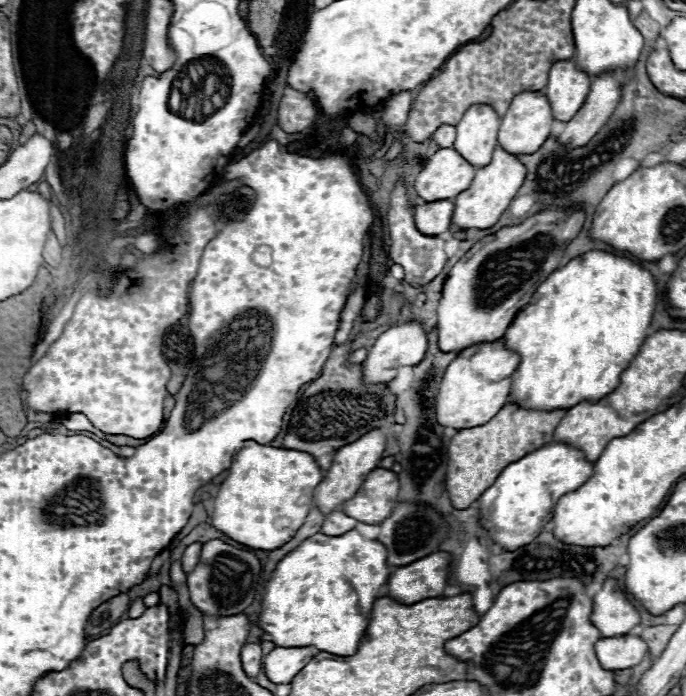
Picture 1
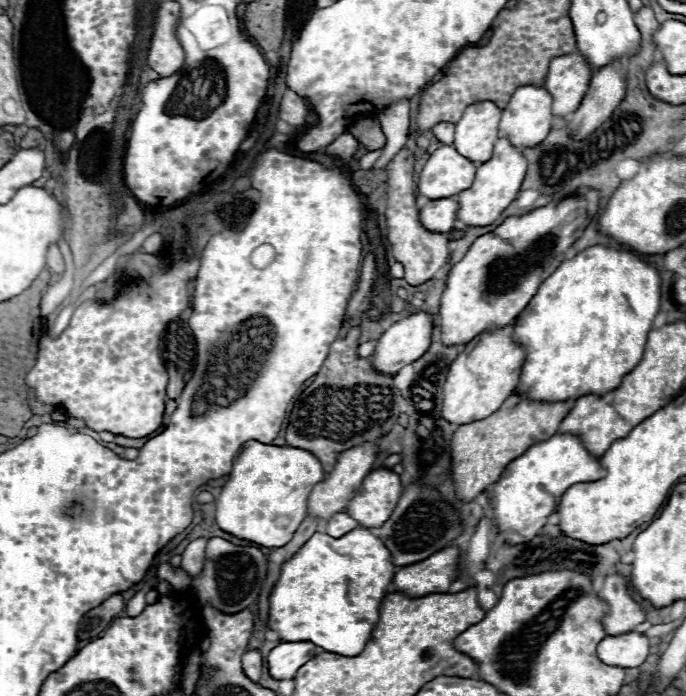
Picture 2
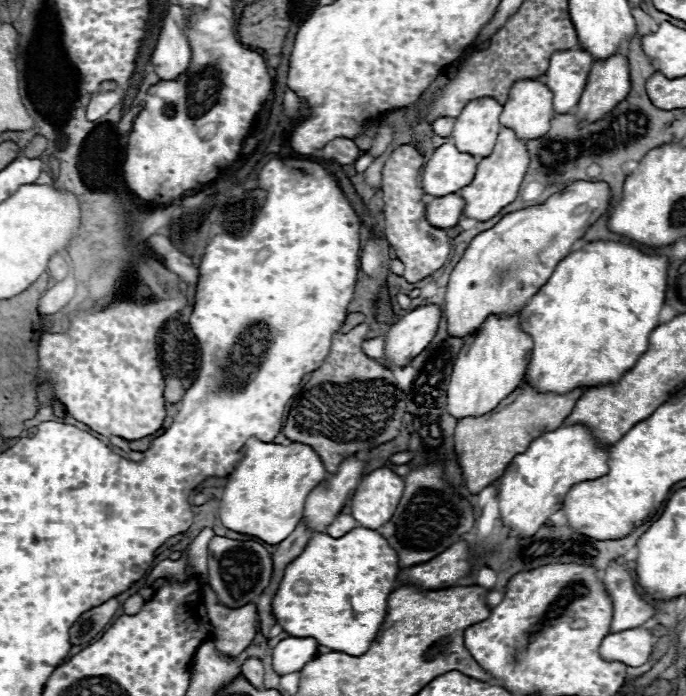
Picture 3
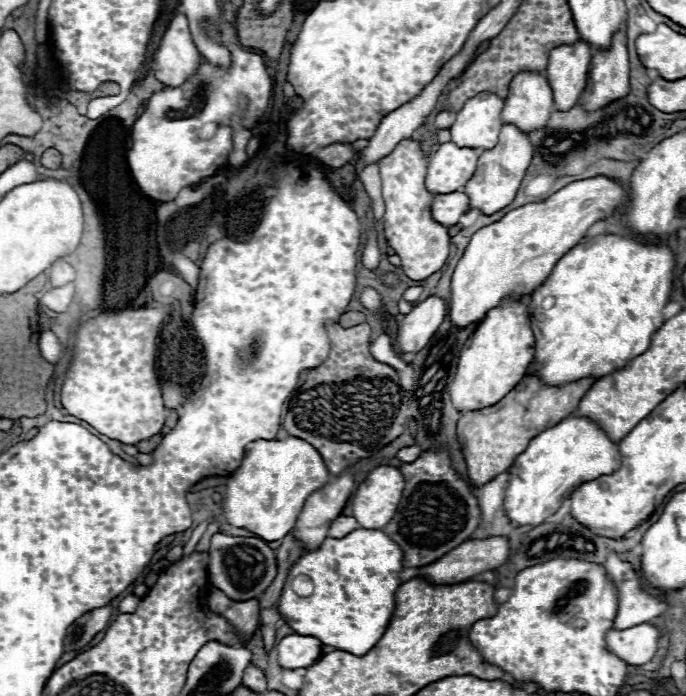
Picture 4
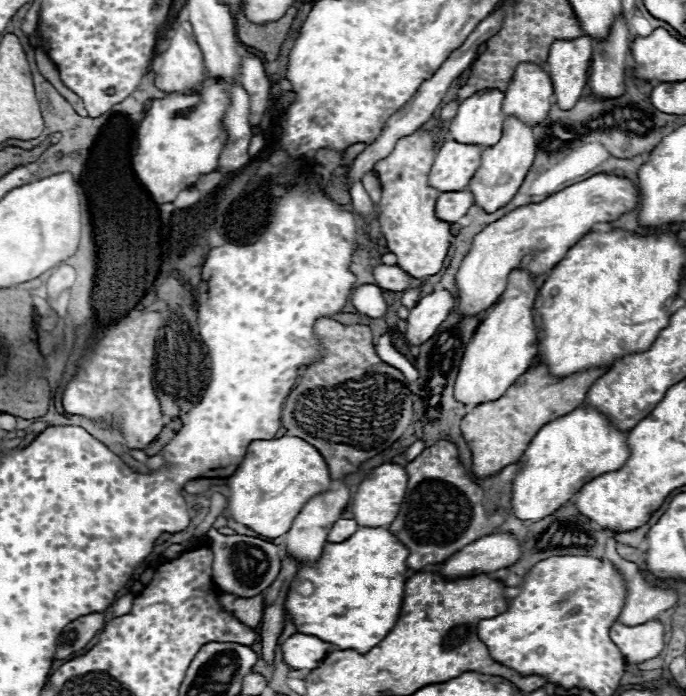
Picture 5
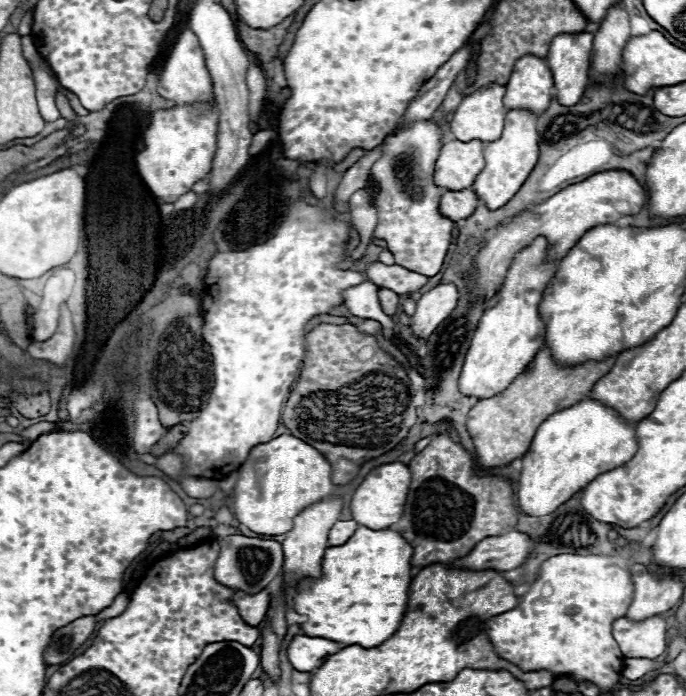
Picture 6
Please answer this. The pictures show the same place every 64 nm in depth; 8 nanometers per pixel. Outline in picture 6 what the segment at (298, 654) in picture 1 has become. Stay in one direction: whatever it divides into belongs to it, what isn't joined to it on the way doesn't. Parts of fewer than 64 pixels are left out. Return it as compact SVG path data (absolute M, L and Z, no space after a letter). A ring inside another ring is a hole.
M300 634L300 636L294 636L294 638L292 638L292 642L288 644L286 654L288 654L290 664L292 664L296 670L300 670L300 672L312 672L314 668L320 668L322 662L324 662L330 654L336 654L340 648L342 648L342 646L340 646L338 642L332 642L332 640L326 640L326 638L302 636L302 634Z

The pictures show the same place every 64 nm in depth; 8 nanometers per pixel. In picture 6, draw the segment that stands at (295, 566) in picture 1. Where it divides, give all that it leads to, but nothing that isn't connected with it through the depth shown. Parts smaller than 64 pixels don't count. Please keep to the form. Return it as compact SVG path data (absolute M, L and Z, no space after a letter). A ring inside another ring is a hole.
M358 526L352 538L342 546L330 546L322 560L320 578L302 578L298 584L298 592L292 598L292 608L306 616L306 622L300 626L306 636L318 636L326 640L340 642L342 646L362 646L374 648L380 646L386 638L390 638L406 612L408 604L408 586L410 586L410 558L412 546L394 530L370 530L366 526Z

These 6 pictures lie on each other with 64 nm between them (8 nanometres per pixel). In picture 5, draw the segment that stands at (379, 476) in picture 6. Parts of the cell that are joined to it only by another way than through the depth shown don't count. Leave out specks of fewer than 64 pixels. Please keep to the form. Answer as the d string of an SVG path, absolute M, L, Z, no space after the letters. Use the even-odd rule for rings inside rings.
M382 464L378 468L374 468L368 478L358 486L354 500L352 500L352 512L354 512L354 520L358 522L358 526L368 526L368 528L384 528L390 526L390 522L396 518L404 492L406 492L406 484L408 484L408 476L404 472L402 466L398 464Z

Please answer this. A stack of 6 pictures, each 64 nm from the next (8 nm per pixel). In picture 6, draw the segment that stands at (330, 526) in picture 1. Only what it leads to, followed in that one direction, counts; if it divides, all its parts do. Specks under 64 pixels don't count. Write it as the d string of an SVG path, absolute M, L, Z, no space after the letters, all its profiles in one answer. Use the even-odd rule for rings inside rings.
M338 520L334 524L334 528L330 530L328 546L340 546L342 542L346 542L354 534L356 528L358 528L358 524L354 520Z

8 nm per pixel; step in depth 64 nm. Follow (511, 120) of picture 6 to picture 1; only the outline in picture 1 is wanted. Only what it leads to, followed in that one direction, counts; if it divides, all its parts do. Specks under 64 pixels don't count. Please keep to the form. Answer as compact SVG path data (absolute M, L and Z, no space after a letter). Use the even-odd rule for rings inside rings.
M500 146L494 150L492 162L484 168L476 170L476 176L470 184L468 190L464 190L462 194L458 194L454 198L454 212L452 212L452 226L460 228L460 230L468 230L468 228L492 228L498 218L502 216L502 212L510 206L510 202L516 198L520 186L524 184L524 176L526 176L526 168L524 164L520 164L518 156L512 156L508 152L504 152Z

